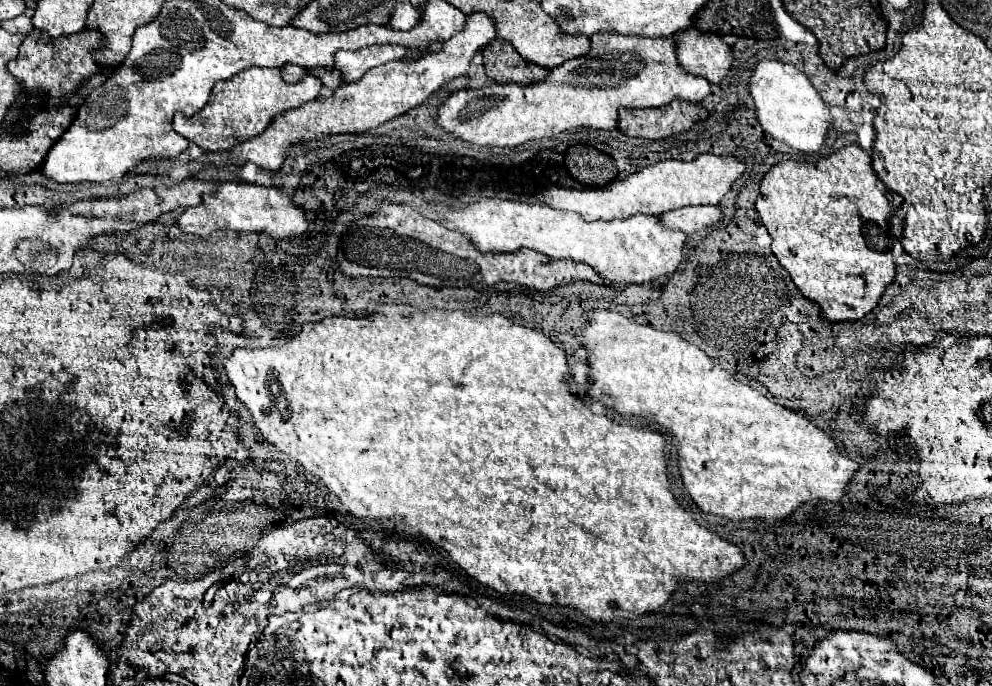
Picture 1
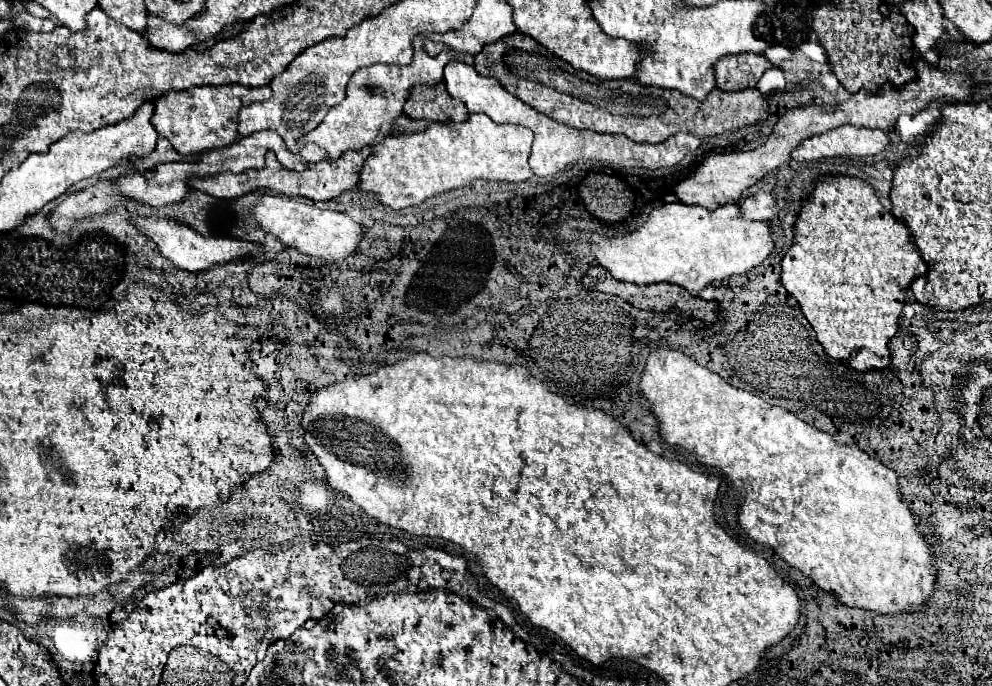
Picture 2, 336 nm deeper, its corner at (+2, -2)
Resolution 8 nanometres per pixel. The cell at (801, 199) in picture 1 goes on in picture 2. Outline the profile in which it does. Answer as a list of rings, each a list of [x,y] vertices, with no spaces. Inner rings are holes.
[[[822,175],[802,205],[792,231],[794,243],[782,259],[782,285],[798,299],[824,351],[856,371],[886,367],[890,357],[888,339],[898,331],[904,291],[912,279],[928,271],[908,227],[884,209],[870,183],[848,175]]]

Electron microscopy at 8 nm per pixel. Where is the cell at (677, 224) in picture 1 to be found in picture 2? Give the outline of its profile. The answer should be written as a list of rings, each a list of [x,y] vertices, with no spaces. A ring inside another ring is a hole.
[[[756,193],[740,201],[740,215],[748,221],[766,221],[776,215],[774,193]]]

